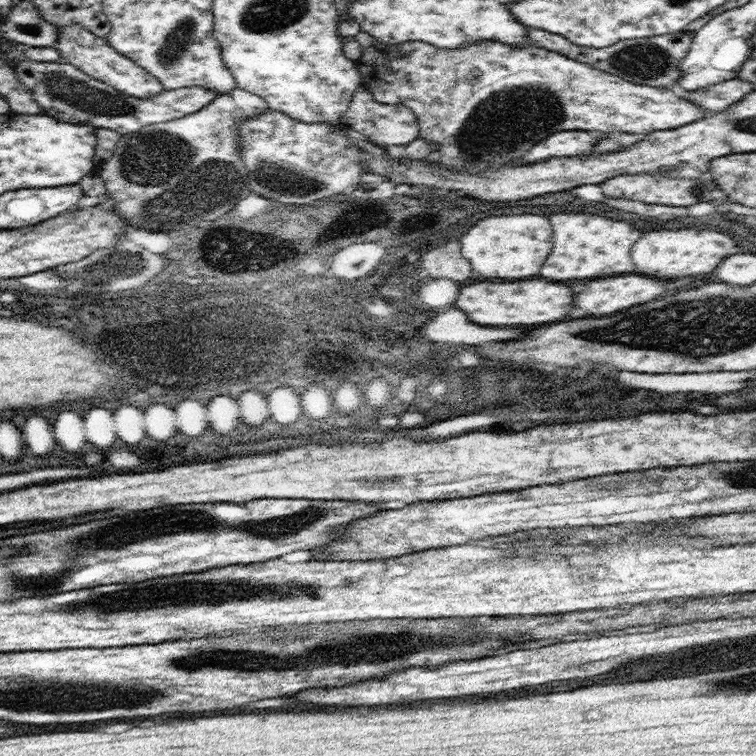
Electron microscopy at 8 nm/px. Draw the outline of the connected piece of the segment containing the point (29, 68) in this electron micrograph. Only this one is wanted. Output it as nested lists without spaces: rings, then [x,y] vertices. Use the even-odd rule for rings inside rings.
[[[18,62],[15,70],[18,80],[32,93],[43,112],[55,119],[74,124],[89,124],[96,128],[115,130],[121,135],[133,133],[149,124],[168,122],[198,112],[214,100],[218,92],[191,86],[164,90],[156,97],[138,98],[116,90],[65,62]]]

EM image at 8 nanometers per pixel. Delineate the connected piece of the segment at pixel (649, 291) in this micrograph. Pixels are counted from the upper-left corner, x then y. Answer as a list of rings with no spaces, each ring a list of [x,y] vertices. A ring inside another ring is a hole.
[[[640,274],[590,280],[582,292],[574,296],[574,308],[582,308],[586,314],[592,312],[594,316],[614,314],[634,304],[654,300],[664,292],[664,284],[664,280],[650,280]]]

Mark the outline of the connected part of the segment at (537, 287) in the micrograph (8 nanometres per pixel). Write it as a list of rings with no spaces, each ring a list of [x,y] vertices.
[[[520,280],[520,282],[478,282],[474,286],[462,286],[456,308],[462,308],[466,316],[482,326],[534,326],[546,322],[558,322],[572,310],[572,294],[564,284],[548,280]]]

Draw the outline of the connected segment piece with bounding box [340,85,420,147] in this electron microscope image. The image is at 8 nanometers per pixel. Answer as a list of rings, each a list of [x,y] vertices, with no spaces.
[[[362,85],[354,91],[349,109],[340,117],[340,125],[346,129],[360,132],[370,142],[381,147],[387,147],[392,144],[396,144],[396,146],[407,145],[418,139],[420,134],[418,120],[412,110],[402,105],[379,103],[374,99],[372,93]]]

